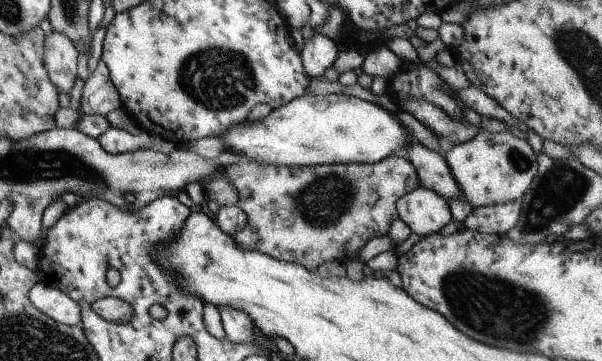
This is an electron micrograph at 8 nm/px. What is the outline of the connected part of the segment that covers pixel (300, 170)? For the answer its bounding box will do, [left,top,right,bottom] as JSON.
[218,153,421,272]

